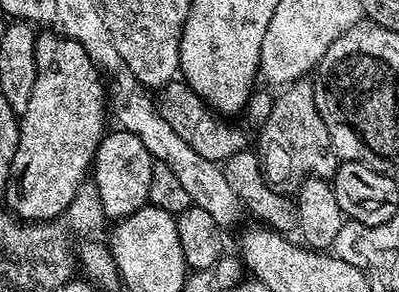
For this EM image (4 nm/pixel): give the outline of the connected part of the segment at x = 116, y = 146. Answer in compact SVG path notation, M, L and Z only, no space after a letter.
M114 129L103 136L92 164L92 180L99 189L100 201L109 220L125 219L147 204L153 159L140 137L121 129Z

